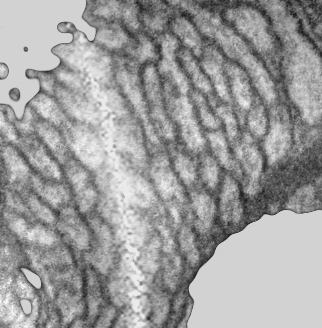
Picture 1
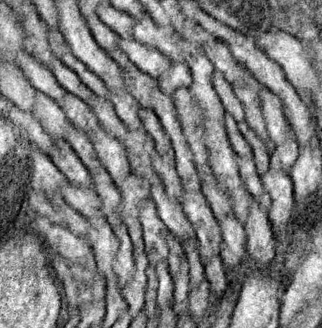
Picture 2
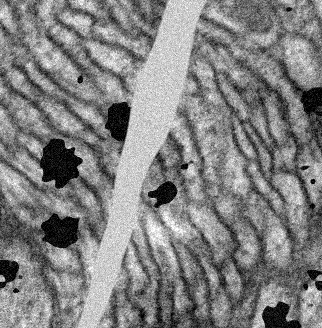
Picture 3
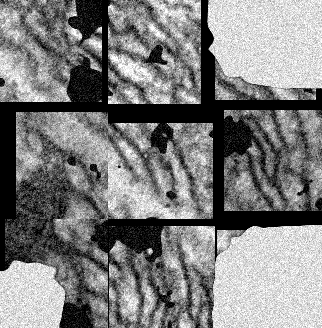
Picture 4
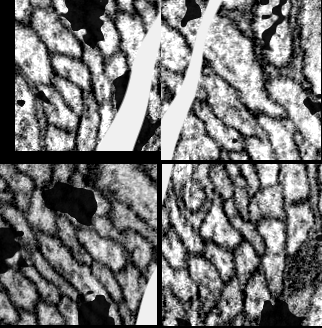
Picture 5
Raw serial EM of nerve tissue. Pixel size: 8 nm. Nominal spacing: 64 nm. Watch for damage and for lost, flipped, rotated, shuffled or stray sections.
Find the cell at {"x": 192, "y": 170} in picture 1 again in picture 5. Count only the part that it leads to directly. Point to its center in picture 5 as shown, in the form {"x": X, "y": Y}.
{"x": 224, "y": 262}

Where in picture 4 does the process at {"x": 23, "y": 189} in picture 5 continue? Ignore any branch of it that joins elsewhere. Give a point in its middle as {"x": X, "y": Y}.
{"x": 49, "y": 0}

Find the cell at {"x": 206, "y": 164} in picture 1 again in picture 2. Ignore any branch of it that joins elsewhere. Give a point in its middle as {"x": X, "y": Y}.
{"x": 243, "y": 202}

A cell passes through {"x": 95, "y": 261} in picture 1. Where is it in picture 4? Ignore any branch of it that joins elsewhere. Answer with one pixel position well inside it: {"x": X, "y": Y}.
{"x": 150, "y": 299}

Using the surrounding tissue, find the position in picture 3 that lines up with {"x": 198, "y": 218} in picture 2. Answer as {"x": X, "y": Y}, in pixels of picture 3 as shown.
{"x": 199, "y": 218}

